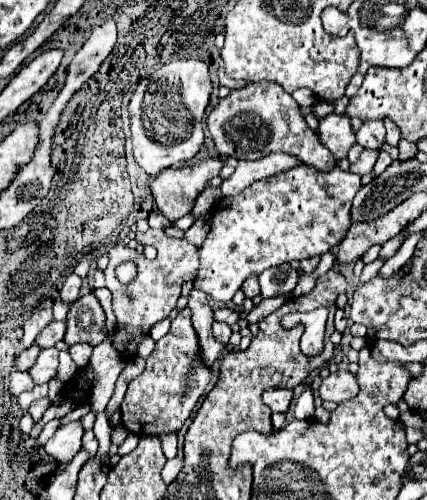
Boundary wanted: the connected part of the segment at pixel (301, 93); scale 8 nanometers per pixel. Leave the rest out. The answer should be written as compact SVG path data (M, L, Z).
M300 88L294 91L292 97L300 107L311 107L316 102L316 96L308 88Z

